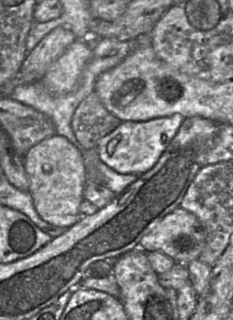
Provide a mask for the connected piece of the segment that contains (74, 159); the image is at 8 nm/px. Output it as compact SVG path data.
M52 135L35 144L23 156L23 165L29 179L33 205L39 216L46 222L70 228L79 219L79 207L84 200L86 169L83 154L69 140Z

